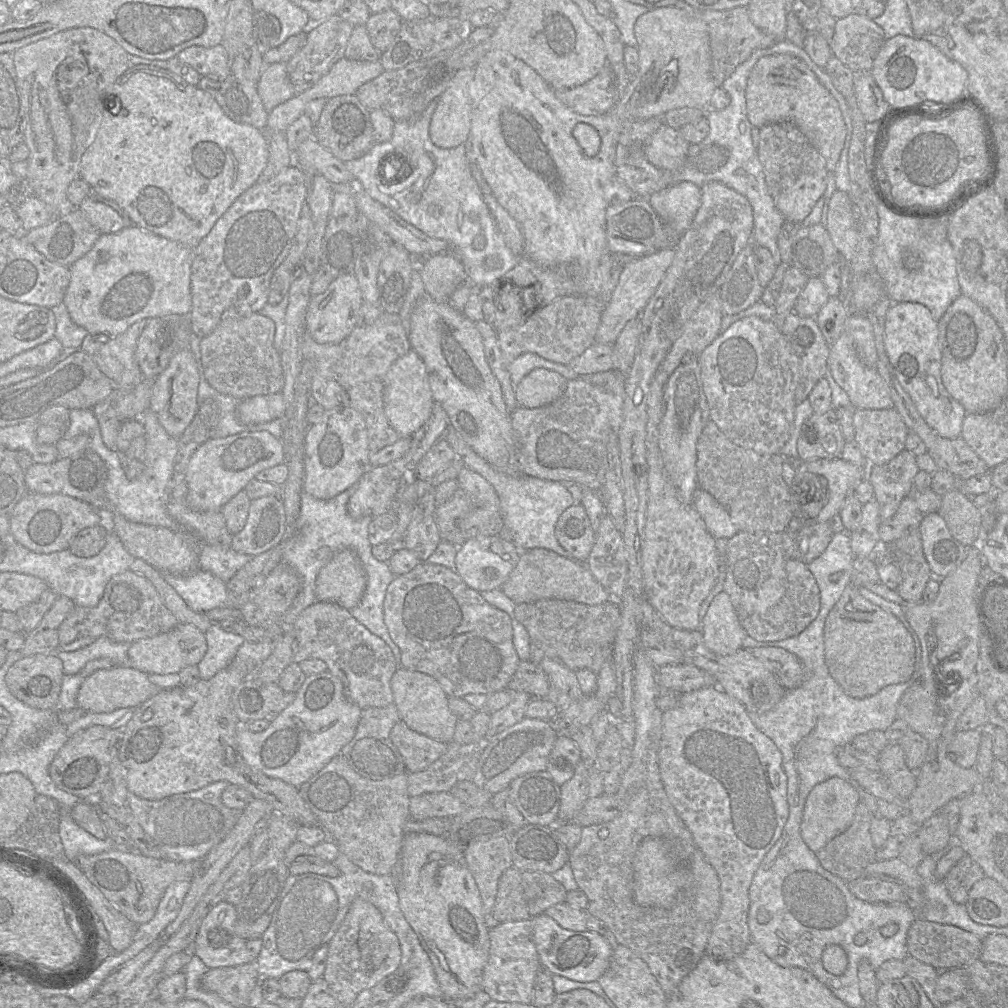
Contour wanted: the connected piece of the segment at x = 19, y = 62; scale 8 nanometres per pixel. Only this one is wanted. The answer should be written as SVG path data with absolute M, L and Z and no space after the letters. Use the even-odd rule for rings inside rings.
M81 27L81 28L72 28L72 29L64 30L48 38L41 39L39 41L36 41L34 43L21 47L12 53L16 75L18 77L19 86L21 89L22 96L24 98L24 140L23 142L27 145L29 149L29 156L26 159L27 161L26 178L28 179L32 187L33 195L35 195L37 198L43 201L46 204L46 206L48 206L48 210L53 214L53 218L57 218L58 216L66 213L70 209L77 209L77 208L70 208L69 200L67 198L67 189L69 185L71 184L71 182L73 182L75 179L80 177L80 164L81 164L82 156L84 155L86 149L88 148L90 144L94 131L99 125L100 116L104 112L104 109L102 109L102 105L100 104L100 96L102 92L108 86L112 86L112 84L116 81L116 79L118 79L130 66L132 66L130 63L129 56L130 54L121 45L119 45L113 38L111 38L105 33L92 27ZM83 60L86 63L87 74L81 77L76 82L77 85L73 88L73 90L68 93L69 99L63 100L57 87L56 71L59 65L61 65L62 63L65 63L66 61L69 62L69 67L70 66L75 67L78 63L82 64Z

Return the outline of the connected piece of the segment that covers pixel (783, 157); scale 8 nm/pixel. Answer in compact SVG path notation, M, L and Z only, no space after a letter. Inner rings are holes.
M790 122L766 124L759 129L759 137L757 154L774 204L786 221L799 225L826 190L828 170L825 161L804 134Z

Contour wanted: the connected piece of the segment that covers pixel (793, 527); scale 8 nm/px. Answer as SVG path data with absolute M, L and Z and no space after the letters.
M793 518L786 532L798 544L801 561L809 565L826 550L833 538L829 522L805 524L800 518Z

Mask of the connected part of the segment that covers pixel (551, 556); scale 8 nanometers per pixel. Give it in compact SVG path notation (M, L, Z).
M543 548L522 551L516 566L500 589L516 605L545 599L600 605L610 599L609 592L594 578L585 563L574 562Z

